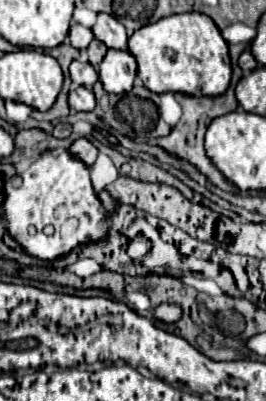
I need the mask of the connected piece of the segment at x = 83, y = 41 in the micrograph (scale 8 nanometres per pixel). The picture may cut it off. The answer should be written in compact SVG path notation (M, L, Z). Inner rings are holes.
M72 23L72 27L70 27L70 43L72 43L72 47L82 51L82 49L86 49L90 45L92 39L94 39L94 33L90 29L86 29L86 27L78 25L78 23Z

